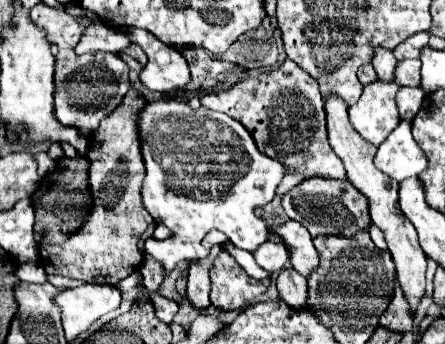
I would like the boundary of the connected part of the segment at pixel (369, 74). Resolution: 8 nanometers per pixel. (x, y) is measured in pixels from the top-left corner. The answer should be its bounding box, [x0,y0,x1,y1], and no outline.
[357,64,377,86]

